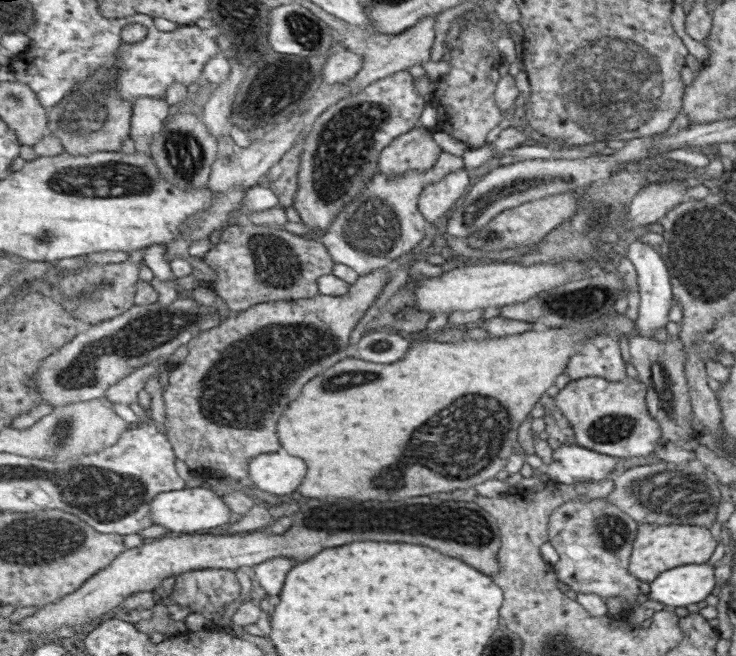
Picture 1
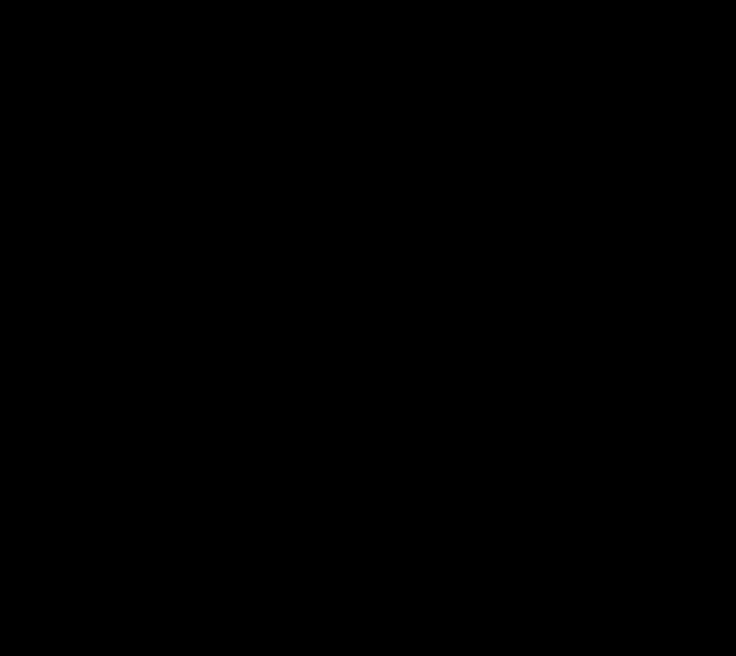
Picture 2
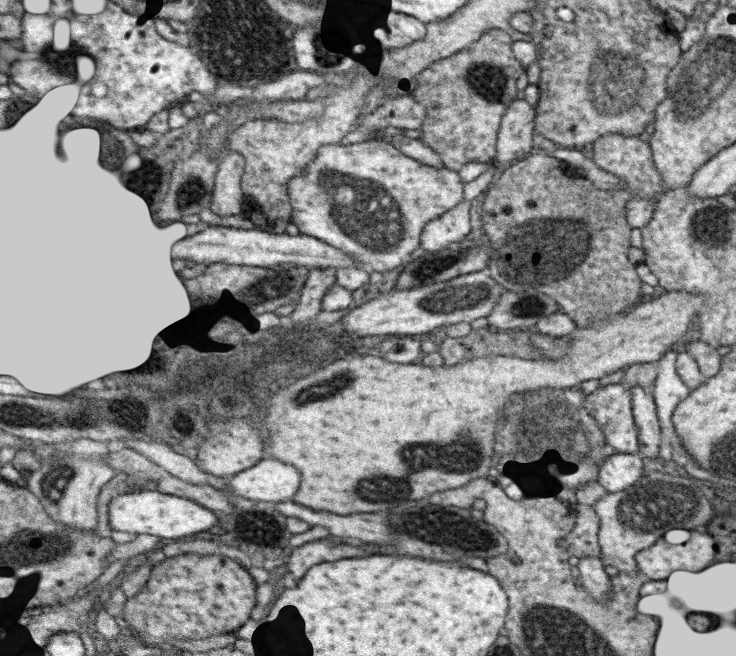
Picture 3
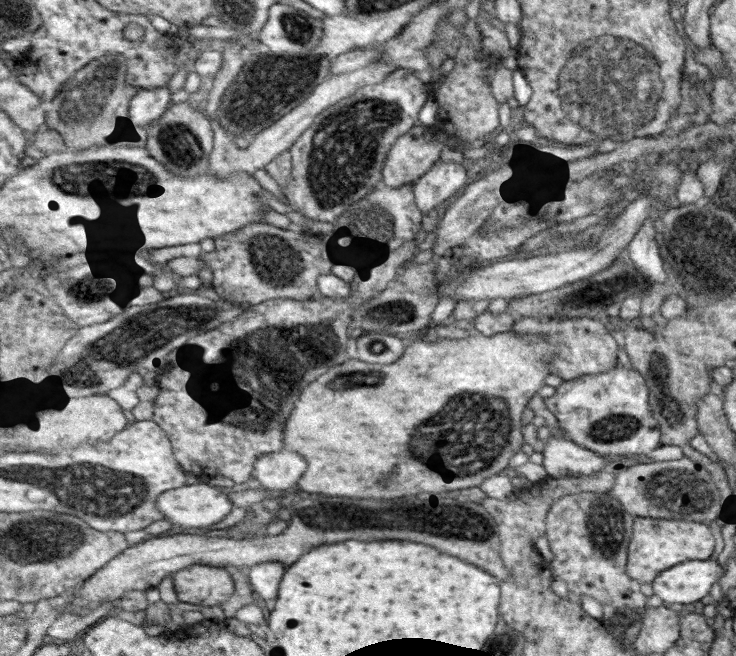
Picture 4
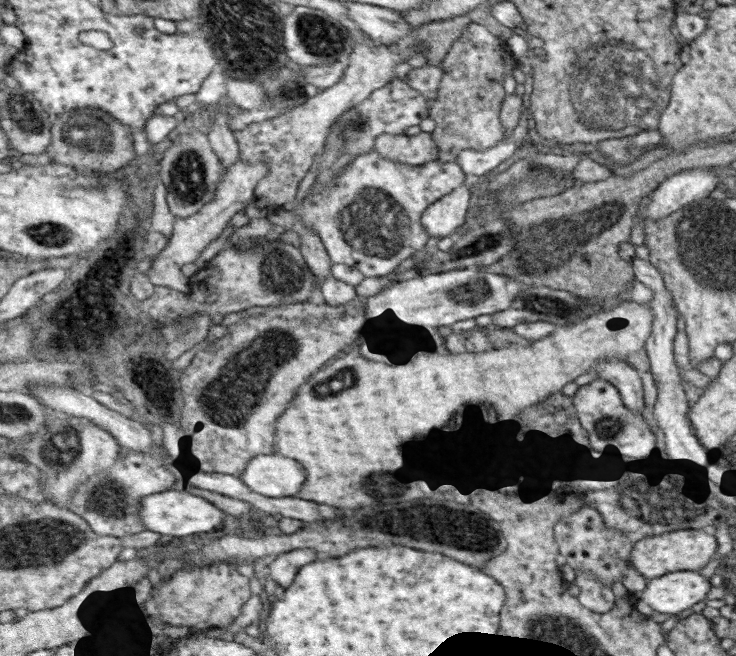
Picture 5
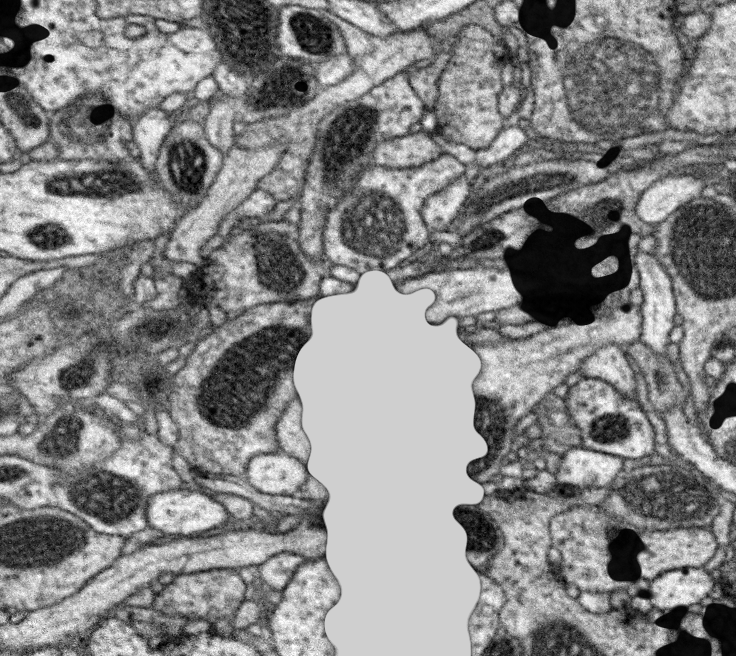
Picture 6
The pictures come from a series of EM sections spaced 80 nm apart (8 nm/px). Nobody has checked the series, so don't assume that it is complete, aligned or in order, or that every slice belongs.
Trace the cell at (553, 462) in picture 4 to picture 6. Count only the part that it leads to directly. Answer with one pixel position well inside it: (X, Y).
(580, 468)

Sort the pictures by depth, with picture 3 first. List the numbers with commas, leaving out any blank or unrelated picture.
3, 5, 6, 1, 4

